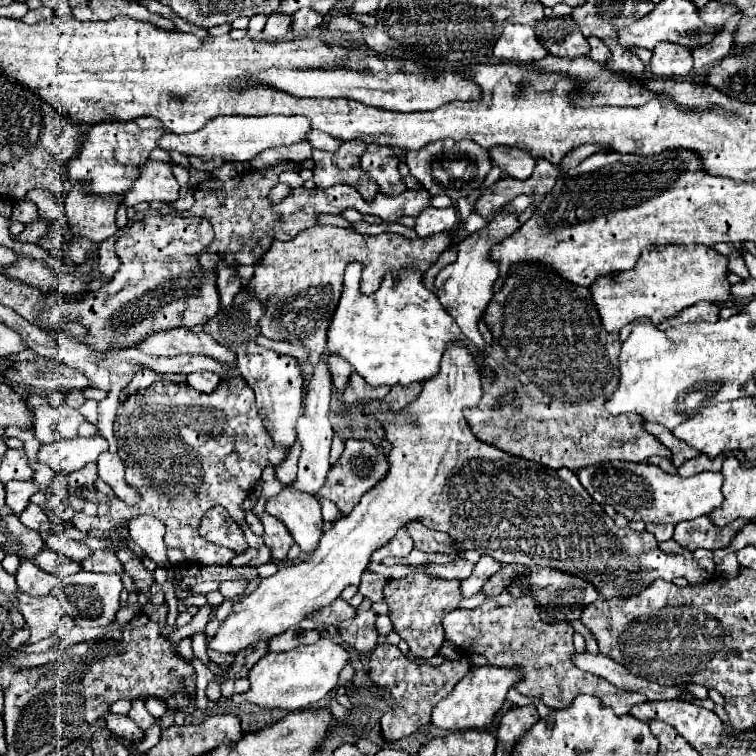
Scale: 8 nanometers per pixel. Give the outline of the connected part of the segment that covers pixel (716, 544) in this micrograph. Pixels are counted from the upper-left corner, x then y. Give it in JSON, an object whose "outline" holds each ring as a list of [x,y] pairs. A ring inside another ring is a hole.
{"outline":[[[706,515],[700,519],[692,519],[692,521],[682,521],[676,525],[674,531],[674,541],[688,549],[688,551],[696,551],[696,549],[722,549],[728,547],[734,531],[738,527],[742,527],[746,521],[740,521],[740,525],[736,525],[734,521],[734,529],[728,531],[728,527],[716,527]]]}

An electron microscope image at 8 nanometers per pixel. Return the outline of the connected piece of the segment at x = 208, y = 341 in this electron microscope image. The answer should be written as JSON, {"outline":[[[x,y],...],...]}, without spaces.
{"outline":[[[164,331],[164,335],[150,335],[140,343],[140,351],[148,355],[206,355],[222,363],[224,367],[236,367],[236,353],[228,347],[222,347],[208,333],[192,333],[192,331]]]}

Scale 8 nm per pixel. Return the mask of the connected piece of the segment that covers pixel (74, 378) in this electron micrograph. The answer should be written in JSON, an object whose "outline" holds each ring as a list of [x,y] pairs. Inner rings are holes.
{"outline":[[[48,357],[14,363],[2,375],[14,385],[36,387],[44,391],[78,391],[90,385],[90,381],[80,371],[70,369],[62,361]]]}

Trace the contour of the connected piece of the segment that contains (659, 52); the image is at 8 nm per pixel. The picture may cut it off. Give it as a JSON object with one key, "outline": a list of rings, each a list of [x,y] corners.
{"outline":[[[658,43],[650,61],[650,73],[654,79],[678,79],[688,77],[692,71],[692,53],[686,47],[676,47],[674,43]]]}

